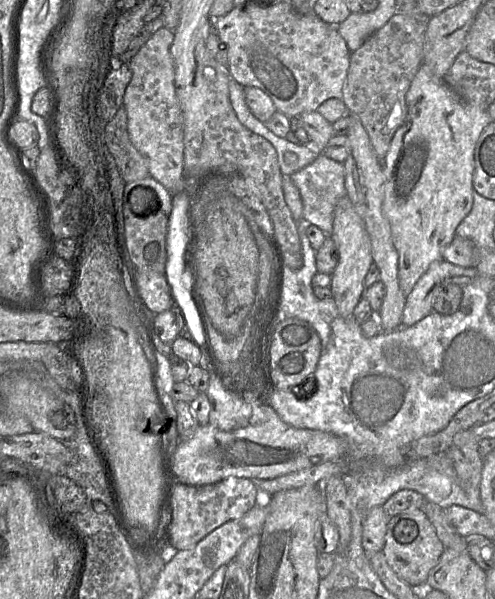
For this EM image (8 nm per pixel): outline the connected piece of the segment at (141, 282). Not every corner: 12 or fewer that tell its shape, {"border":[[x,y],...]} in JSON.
{"border":[[137,268],[136,287],[155,314],[175,305],[165,273]]}

